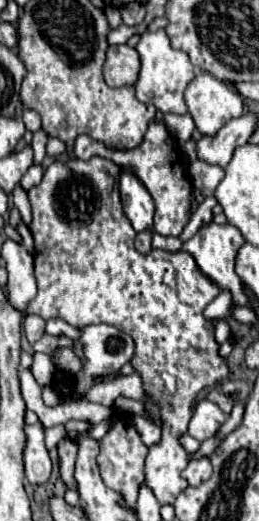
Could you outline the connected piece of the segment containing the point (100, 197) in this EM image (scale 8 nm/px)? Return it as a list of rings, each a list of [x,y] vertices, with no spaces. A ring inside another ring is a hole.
[[[93,157],[89,161],[55,161],[51,167],[47,167],[43,181],[29,191],[29,201],[33,207],[33,223],[29,225],[29,229],[35,239],[37,295],[29,303],[27,313],[39,315],[45,321],[51,317],[59,317],[73,327],[97,325],[103,321],[107,325],[119,327],[133,337],[137,349],[131,365],[141,375],[145,395],[157,401],[161,407],[163,433],[161,441],[155,447],[149,447],[145,461],[145,479],[161,505],[175,503],[177,495],[187,487],[181,471],[187,467],[189,459],[187,451],[179,443],[179,437],[187,431],[193,401],[201,389],[215,385],[229,375],[227,361],[219,355],[219,343],[215,341],[213,327],[209,319],[203,317],[203,309],[219,295],[219,289],[205,279],[195,259],[185,251],[169,253],[151,249],[151,253],[143,255],[135,249],[135,229],[125,217],[119,199],[119,167],[109,159]],[[163,373],[175,377],[173,395],[169,395],[167,385],[161,381]]]

